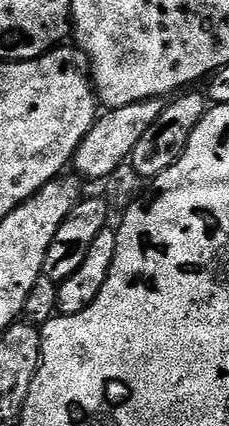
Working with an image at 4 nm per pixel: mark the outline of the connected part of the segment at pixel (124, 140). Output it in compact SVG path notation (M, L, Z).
M156 99L129 103L129 107L107 109L77 147L73 158L73 169L76 169L74 172L80 178L88 177L91 181L102 182L110 173L117 171L117 167L128 164L133 147L137 147L137 143L141 143L141 135L145 135L145 131L149 131L149 127L157 123L163 106L164 102Z

